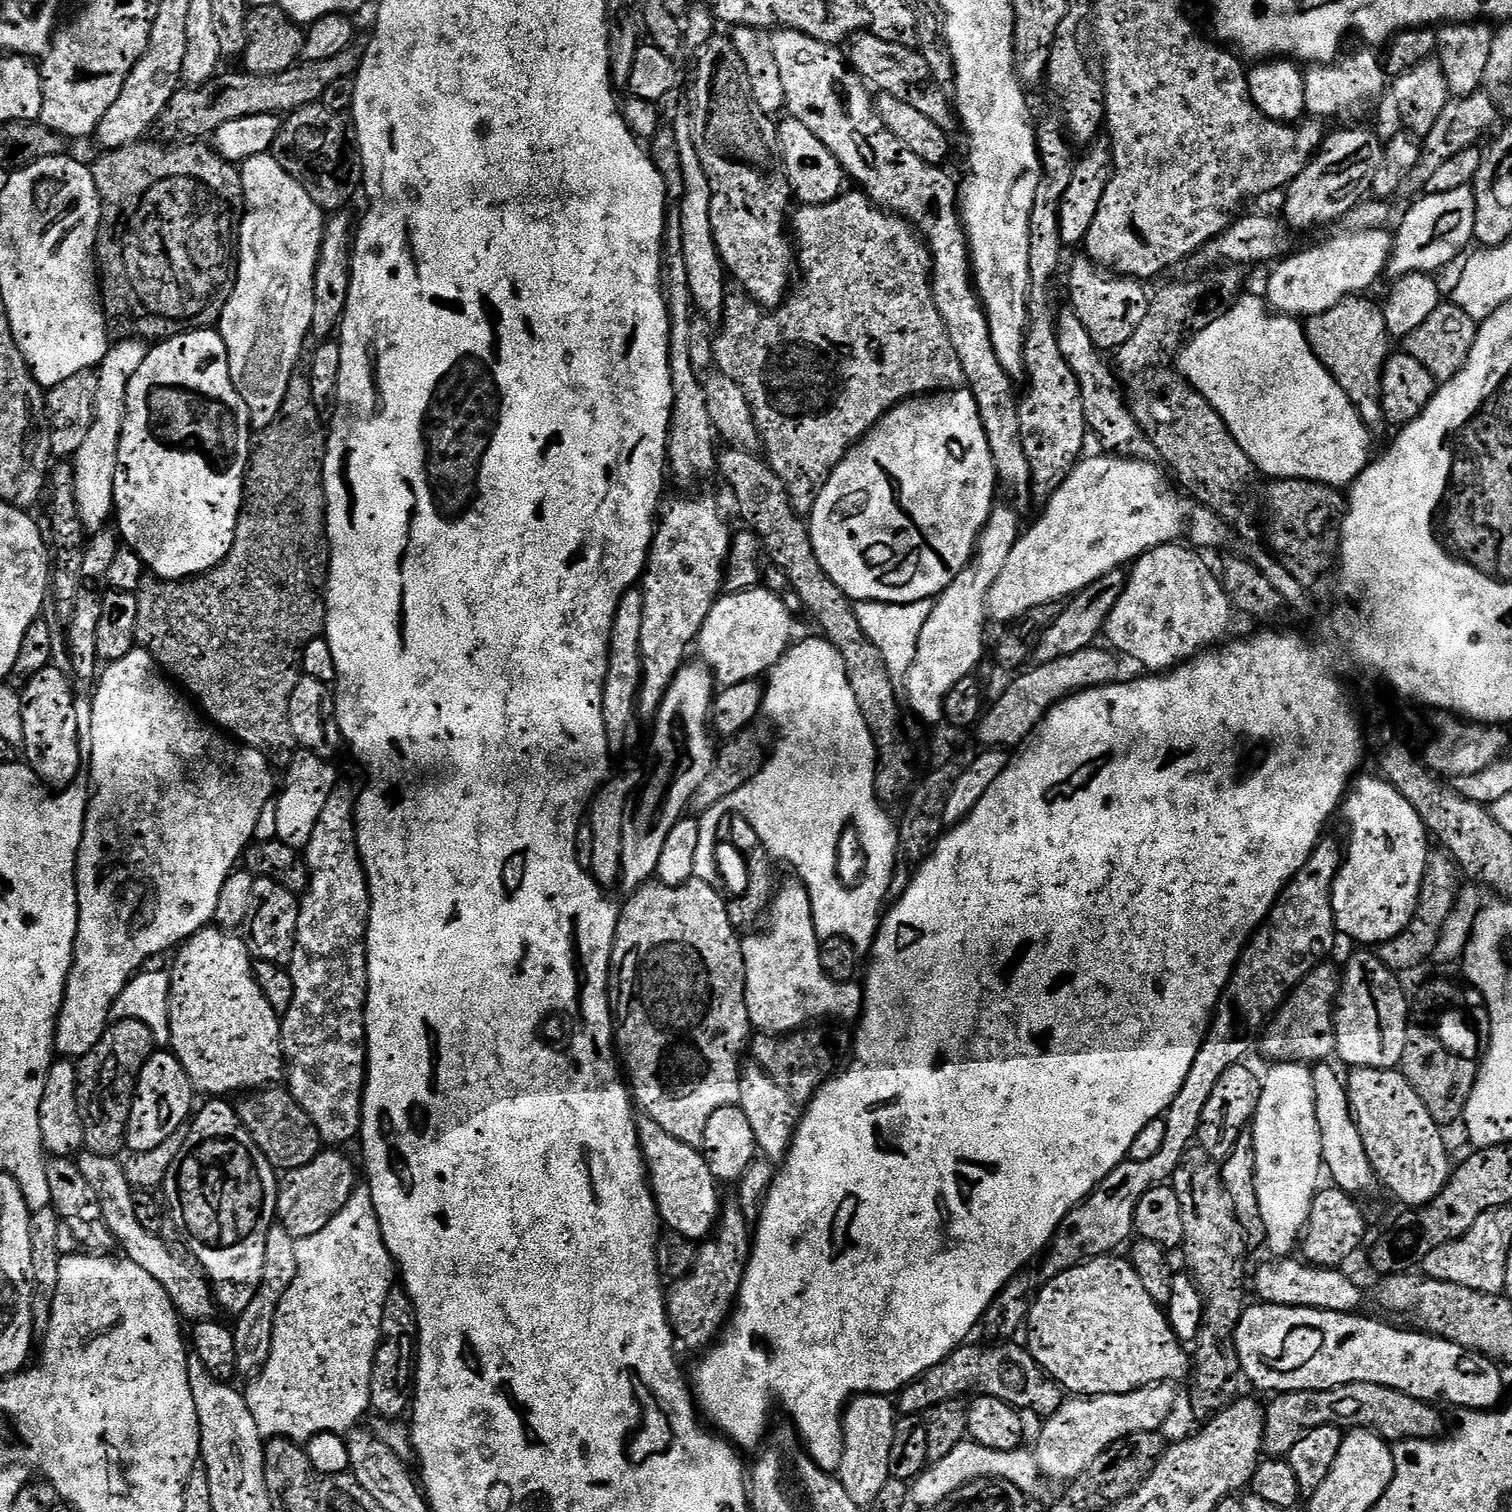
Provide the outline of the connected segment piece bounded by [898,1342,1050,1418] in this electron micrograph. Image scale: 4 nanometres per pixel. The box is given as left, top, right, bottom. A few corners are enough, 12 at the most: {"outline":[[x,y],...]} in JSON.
{"outline":[[961,1343],[898,1393],[905,1417],[967,1392],[1025,1410],[1050,1380],[1027,1347]]}

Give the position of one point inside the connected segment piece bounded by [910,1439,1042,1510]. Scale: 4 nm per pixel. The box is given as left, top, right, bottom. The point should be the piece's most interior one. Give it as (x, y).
(966, 1462)

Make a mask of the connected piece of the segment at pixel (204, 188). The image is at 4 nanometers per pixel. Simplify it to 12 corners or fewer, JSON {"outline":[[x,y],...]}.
{"outline":[[200,142],[91,165],[109,333],[219,325],[244,191]]}

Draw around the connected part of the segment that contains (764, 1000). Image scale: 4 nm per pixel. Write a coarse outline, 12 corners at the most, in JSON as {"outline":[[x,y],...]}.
{"outline":[[808,884],[775,889],[740,942],[744,1008],[764,1032],[855,1021],[859,983],[822,970]]}

